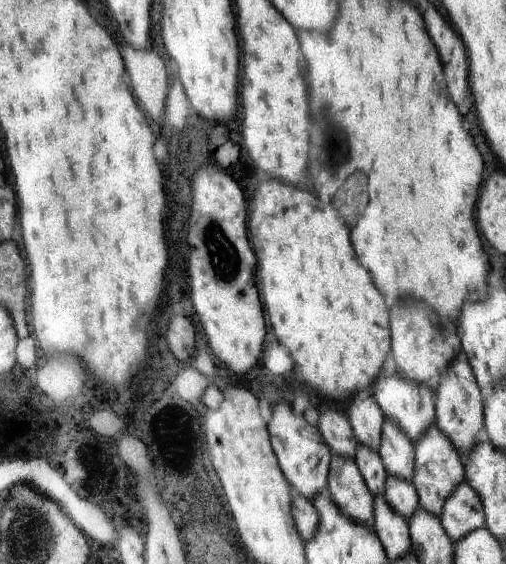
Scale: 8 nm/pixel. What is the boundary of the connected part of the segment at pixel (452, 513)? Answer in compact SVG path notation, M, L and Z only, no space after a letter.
M466 480L445 501L439 520L453 544L486 526L480 496Z

